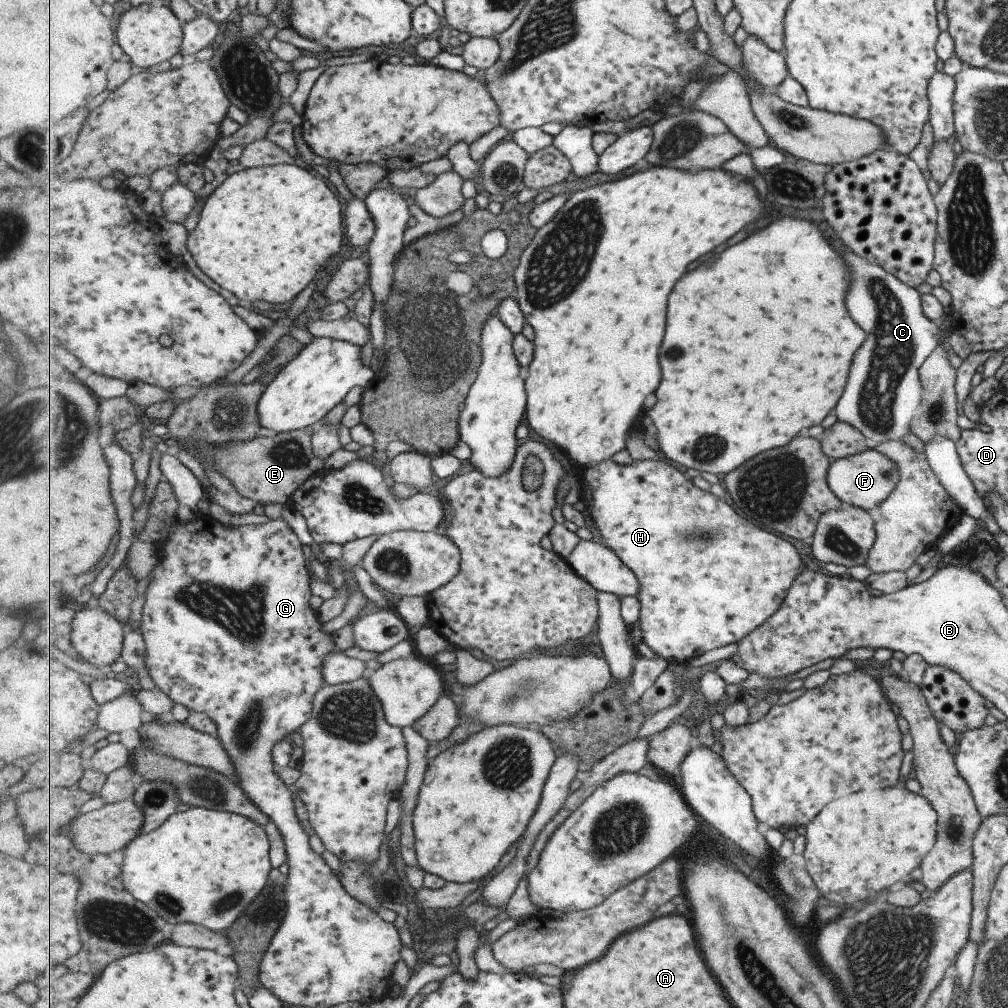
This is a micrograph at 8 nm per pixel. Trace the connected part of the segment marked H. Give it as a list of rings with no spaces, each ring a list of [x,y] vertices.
[[[609,459],[600,462],[597,466],[588,467],[585,472],[587,474],[583,474],[583,480],[587,482],[592,490],[591,515],[597,528],[598,539],[609,546],[611,550],[614,550],[639,578],[641,590],[639,590],[638,597],[642,604],[640,628],[643,641],[654,654],[665,658],[665,660],[673,663],[687,662],[691,658],[697,658],[697,656],[709,652],[709,650],[729,646],[729,644],[738,644],[745,636],[749,636],[761,624],[767,622],[775,612],[778,612],[779,608],[782,608],[795,578],[805,568],[799,550],[789,540],[785,540],[783,536],[777,536],[769,530],[759,528],[747,517],[743,518],[737,512],[737,509],[733,508],[732,501],[728,503],[727,498],[717,498],[715,494],[697,488],[691,479],[687,478],[683,472],[679,472],[679,468],[675,468],[669,462],[663,462],[663,460],[642,460],[641,462],[633,460],[631,464],[623,466],[623,464],[617,464],[615,460]]]

